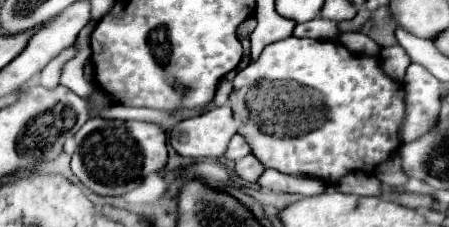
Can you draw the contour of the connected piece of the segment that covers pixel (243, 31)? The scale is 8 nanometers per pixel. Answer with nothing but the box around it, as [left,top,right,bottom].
[237,17,255,49]

